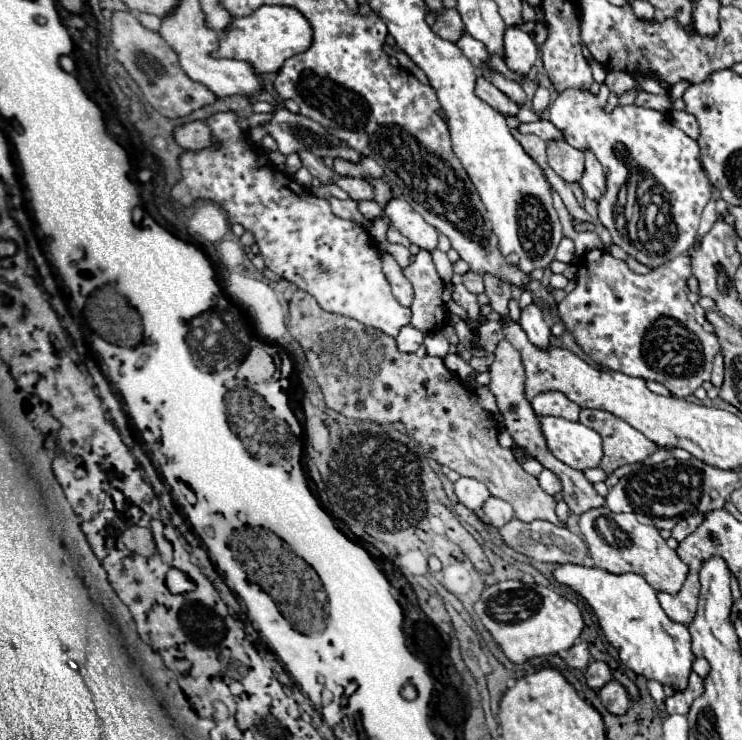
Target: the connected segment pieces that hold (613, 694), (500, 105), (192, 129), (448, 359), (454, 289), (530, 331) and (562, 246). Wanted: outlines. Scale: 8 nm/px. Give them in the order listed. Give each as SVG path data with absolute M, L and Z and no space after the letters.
M615 680L607 682L603 688L597 690L597 694L599 694L599 698L601 698L601 704L603 704L611 714L621 716L621 714L627 712L627 708L629 708L629 696L627 696L625 688L623 688L619 682L615 682Z
M477 76L477 80L475 80L475 94L501 114L519 112L519 106L511 104L511 100L507 100L507 96L503 96L503 92L499 92L499 88L495 88L493 84L487 84L487 80L483 80L483 76Z
M193 120L177 126L173 130L173 138L181 148L187 148L187 150L199 150L211 144L211 132L207 124L203 124L201 120Z
M447 354L445 358L443 358L443 362L445 362L445 366L457 376L457 378L465 378L465 376L469 376L469 374L473 374L475 372L475 368L471 366L471 364L467 364L463 358L459 358L459 356L455 356L455 354Z
M447 282L445 284L445 288L451 288L451 298L459 304L459 306L463 306L467 312L469 312L469 316L473 318L473 320L477 320L479 324L481 324L481 320L477 318L479 316L479 304L477 304L477 296L475 294L471 294L471 292L467 292L467 288L463 286L463 284L451 284L451 282Z
M527 304L523 310L521 310L521 326L523 330L527 332L529 340L539 346L539 348L545 348L549 346L549 340L551 340L551 328L545 324L543 320L543 312L537 304Z
M563 238L557 246L557 254L555 254L555 260L559 262L565 262L565 264L571 264L571 260L575 258L575 246L569 238Z

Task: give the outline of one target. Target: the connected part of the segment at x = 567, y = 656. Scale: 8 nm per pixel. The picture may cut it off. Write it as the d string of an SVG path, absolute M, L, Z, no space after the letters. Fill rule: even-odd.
M577 640L577 642L563 654L563 660L567 662L567 666L571 666L571 668L581 668L581 670L587 668L589 658L591 658L591 656L589 656L589 648L587 648L587 644L581 642L581 640Z

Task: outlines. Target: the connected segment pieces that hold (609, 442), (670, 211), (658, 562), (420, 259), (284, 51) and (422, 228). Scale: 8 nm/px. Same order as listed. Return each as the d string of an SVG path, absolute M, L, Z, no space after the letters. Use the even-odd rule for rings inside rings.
M581 408L579 422L597 430L603 438L603 460L599 468L607 474L615 472L623 464L635 464L647 460L659 446L639 430L631 428L625 420L619 420L611 412Z
M605 83L597 96L587 90L565 90L549 106L549 120L563 130L571 146L579 150L589 146L601 162L607 190L599 198L597 212L601 224L611 232L613 244L637 262L659 268L693 246L699 218L711 200L713 186L701 166L697 140L673 126L667 114L651 108L631 104L605 112L609 94ZM645 198L651 198L651 206L657 206L653 218L647 214Z
M599 506L581 514L579 528L585 536L595 566L613 574L635 572L643 576L655 590L667 590L669 594L681 590L683 580L687 578L687 566L679 560L675 550L665 544L655 526L641 524L633 514L615 514L607 506Z
M421 250L417 254L417 262L403 270L415 288L415 300L411 304L411 326L429 334L433 330L441 330L449 318L447 308L441 300L443 280L439 278L435 266L431 264L429 252Z
M259 6L249 16L233 16L231 24L223 30L219 38L219 48L211 52L215 58L237 58L247 64L259 74L263 72L277 72L283 62L295 54L301 54L311 46L313 30L305 16L289 6Z
M391 198L385 204L383 212L389 218L391 226L395 230L399 230L403 236L407 236L413 244L417 244L419 248L425 248L429 252L437 248L439 232L435 232L435 228L431 228L431 224L427 224L423 220L423 216L419 216L419 212L415 212L411 208L411 204L407 204L407 200Z

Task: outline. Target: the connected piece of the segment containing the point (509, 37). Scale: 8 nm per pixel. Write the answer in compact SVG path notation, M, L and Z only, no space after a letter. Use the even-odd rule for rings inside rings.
M507 28L503 36L503 48L505 48L505 64L515 74L527 74L537 58L537 46L531 38L531 34L521 32L519 28Z

